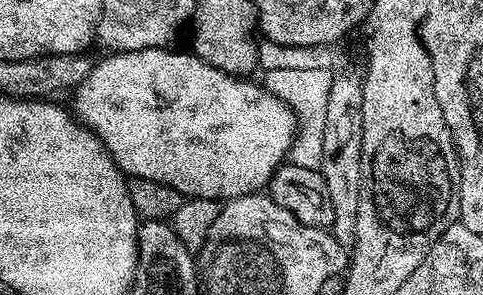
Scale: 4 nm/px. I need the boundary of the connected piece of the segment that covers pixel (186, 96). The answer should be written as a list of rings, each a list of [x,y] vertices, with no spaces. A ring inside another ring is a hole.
[[[155,46],[149,50],[125,50],[123,52],[112,52],[101,62],[97,61],[93,65],[90,76],[82,80],[82,84],[76,87],[71,95],[72,106],[75,117],[88,130],[94,131],[100,143],[107,148],[112,159],[116,161],[116,166],[129,179],[145,178],[146,180],[157,181],[158,184],[169,185],[176,189],[184,198],[215,198],[217,200],[227,200],[229,198],[241,198],[243,194],[254,194],[263,191],[267,187],[268,181],[272,178],[272,173],[285,165],[288,151],[292,149],[292,141],[296,139],[296,115],[291,108],[278,96],[274,96],[265,90],[259,81],[248,82],[247,77],[227,74],[210,64],[206,64],[199,56],[191,52],[179,54],[176,48],[161,48]]]

